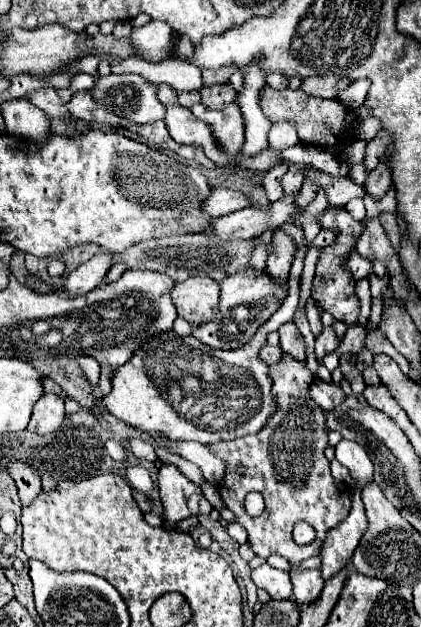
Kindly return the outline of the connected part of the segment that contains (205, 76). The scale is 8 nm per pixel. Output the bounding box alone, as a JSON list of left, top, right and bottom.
[200,66,238,86]

